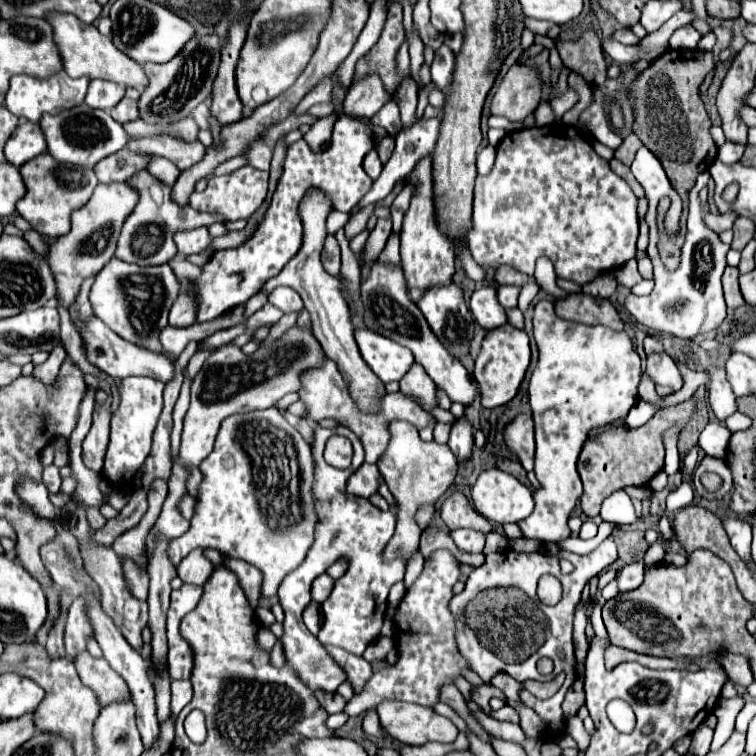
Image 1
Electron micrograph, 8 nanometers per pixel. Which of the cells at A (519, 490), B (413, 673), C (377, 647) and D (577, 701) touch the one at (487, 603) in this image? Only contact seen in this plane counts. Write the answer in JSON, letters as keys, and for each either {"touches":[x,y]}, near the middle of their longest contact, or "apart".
{"A":"apart","B":{"touches":[455,633]},"C":"apart","D":{"touches":[564,698]}}

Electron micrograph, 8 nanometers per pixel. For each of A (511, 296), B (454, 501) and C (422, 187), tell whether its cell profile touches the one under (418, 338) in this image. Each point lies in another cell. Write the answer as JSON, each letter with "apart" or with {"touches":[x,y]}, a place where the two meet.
{"A":"apart","B":"apart","C":{"touches":[406,286]}}

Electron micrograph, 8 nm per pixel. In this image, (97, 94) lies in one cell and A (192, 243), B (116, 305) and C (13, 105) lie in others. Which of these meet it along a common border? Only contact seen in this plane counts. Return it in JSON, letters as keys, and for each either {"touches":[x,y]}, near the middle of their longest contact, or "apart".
{"A":"apart","B":"apart","C":{"touches":[86,91]}}

